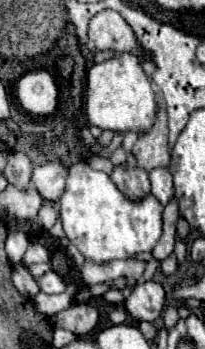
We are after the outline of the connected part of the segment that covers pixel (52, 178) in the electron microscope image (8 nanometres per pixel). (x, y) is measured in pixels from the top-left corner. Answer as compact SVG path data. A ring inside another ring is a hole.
M46 161L44 165L36 165L32 171L32 185L38 189L42 199L58 201L66 187L66 167L60 161Z

